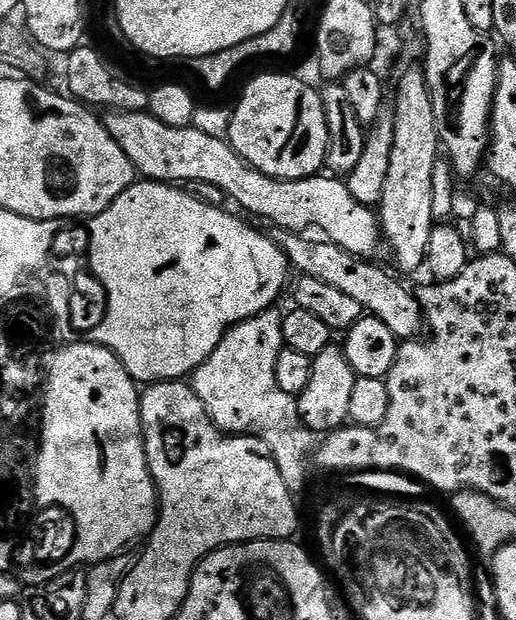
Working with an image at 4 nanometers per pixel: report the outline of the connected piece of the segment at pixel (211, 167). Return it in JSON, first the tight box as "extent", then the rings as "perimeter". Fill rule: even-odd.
{"extent":[102,111,382,259],"perimeter":[[[108,111],[103,114],[102,120],[106,131],[116,140],[118,147],[126,151],[126,159],[130,159],[130,163],[141,178],[165,183],[214,183],[229,199],[233,202],[237,201],[245,209],[243,210],[245,214],[253,213],[254,216],[277,225],[277,230],[290,233],[303,234],[304,229],[321,229],[324,232],[321,234],[327,240],[365,259],[375,258],[376,248],[382,245],[379,216],[369,206],[354,199],[354,196],[350,195],[347,184],[335,176],[317,175],[297,181],[283,181],[277,177],[271,177],[258,171],[253,165],[246,164],[233,151],[225,138],[202,135],[202,131],[191,127],[166,127],[166,123],[154,119],[147,111],[143,113]]]}

